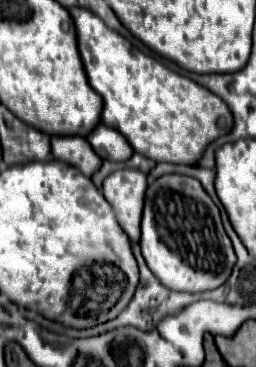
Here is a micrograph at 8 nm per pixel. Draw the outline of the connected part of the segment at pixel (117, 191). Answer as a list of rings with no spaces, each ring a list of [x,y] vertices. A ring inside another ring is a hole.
[[[129,168],[113,172],[103,182],[103,196],[111,204],[119,226],[133,242],[139,242],[141,238],[141,212],[145,188],[147,176],[139,170]]]

